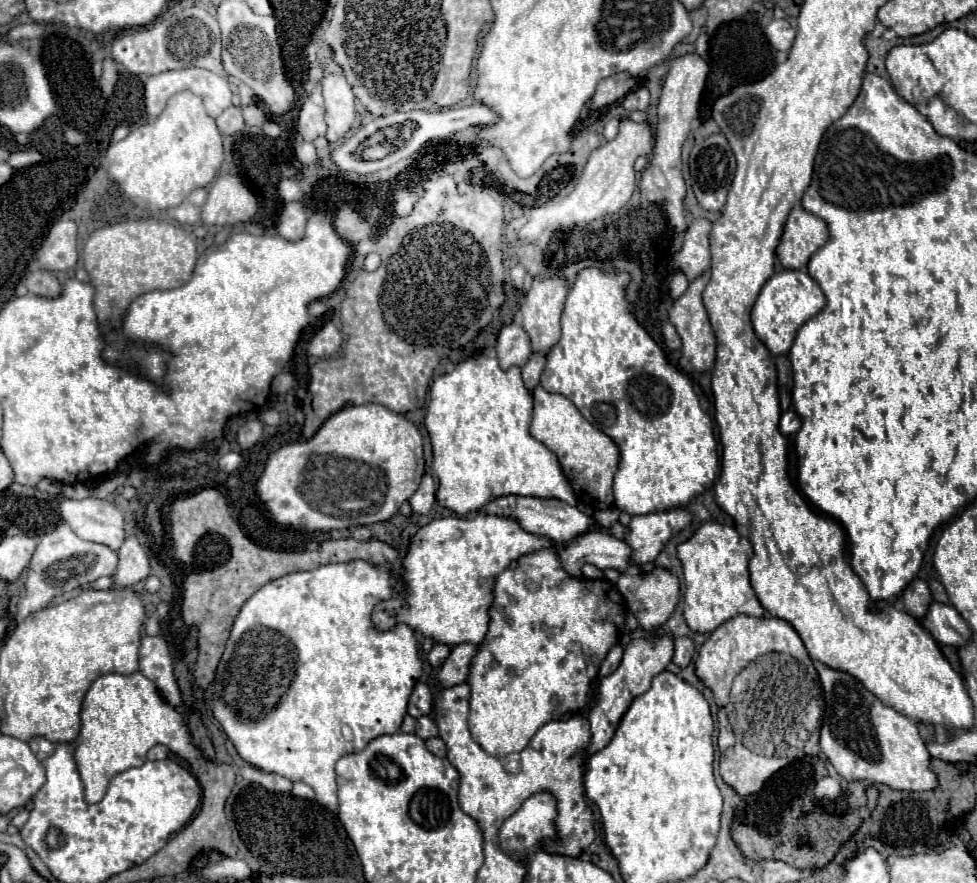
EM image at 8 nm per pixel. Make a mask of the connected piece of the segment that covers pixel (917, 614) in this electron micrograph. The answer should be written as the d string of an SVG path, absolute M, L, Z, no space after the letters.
M914 578L908 588L904 590L904 596L902 596L902 604L904 604L904 610L908 614L912 614L914 618L922 620L924 614L928 612L928 606L932 602L932 596L930 596L930 590L926 586L924 580L920 578Z

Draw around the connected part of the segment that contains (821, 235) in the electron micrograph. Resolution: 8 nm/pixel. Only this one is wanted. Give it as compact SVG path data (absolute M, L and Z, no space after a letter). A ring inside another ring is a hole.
M796 204L786 220L776 256L784 268L798 270L808 264L810 256L826 240L828 240L828 224L822 218L806 212L800 204Z

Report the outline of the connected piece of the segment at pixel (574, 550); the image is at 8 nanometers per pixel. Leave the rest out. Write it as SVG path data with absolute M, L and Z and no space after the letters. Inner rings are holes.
M598 530L582 534L580 538L574 538L572 542L560 546L562 546L560 550L562 566L568 570L568 574L576 578L582 576L580 568L584 564L594 564L600 570L614 568L618 572L630 568L632 548L626 542L616 540Z

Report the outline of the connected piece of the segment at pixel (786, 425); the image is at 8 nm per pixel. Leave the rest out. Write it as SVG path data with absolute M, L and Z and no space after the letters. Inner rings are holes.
M788 410L788 412L782 414L782 418L780 418L780 432L784 436L794 436L800 430L800 426L802 426L802 422L800 422L800 416L796 412Z

